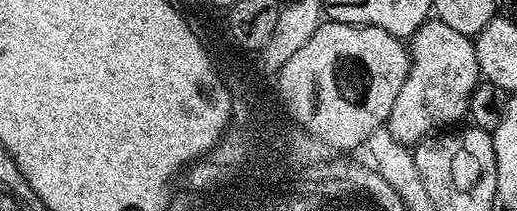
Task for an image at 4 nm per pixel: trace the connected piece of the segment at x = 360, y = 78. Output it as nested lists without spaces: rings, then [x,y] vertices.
[[[328,20],[313,31],[305,47],[301,47],[293,59],[295,63],[303,61],[303,65],[285,63],[285,67],[279,69],[283,75],[283,97],[287,97],[287,105],[295,105],[295,117],[303,117],[315,133],[323,133],[328,142],[339,148],[357,147],[365,143],[373,131],[386,126],[393,103],[397,103],[401,83],[405,83],[411,66],[408,46],[400,38],[389,35],[389,31],[381,31],[381,27]]]

